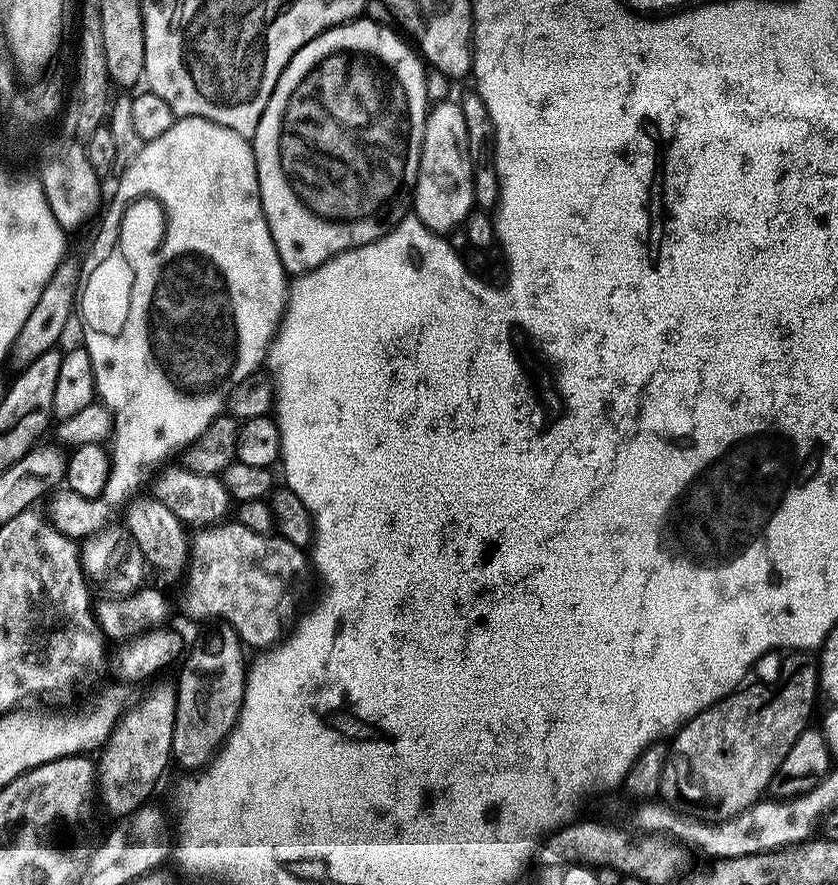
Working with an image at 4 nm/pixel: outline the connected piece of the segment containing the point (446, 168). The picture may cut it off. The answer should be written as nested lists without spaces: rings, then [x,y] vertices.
[[[455,99],[444,100],[441,104],[433,103],[424,119],[424,133],[420,147],[420,160],[414,165],[416,170],[416,186],[412,194],[411,207],[416,219],[421,220],[431,232],[448,234],[451,228],[459,229],[473,211],[472,198],[472,156],[468,152],[466,142],[466,118],[462,118],[462,110]]]

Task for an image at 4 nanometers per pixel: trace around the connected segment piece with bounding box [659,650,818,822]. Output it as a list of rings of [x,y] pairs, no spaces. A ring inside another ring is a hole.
[[[792,650],[785,656],[788,656],[784,660],[785,672],[773,684],[749,683],[737,688],[723,700],[711,704],[706,711],[698,713],[671,737],[660,779],[659,795],[664,796],[668,803],[665,805],[696,822],[721,822],[732,820],[739,812],[745,812],[768,792],[768,784],[778,766],[782,766],[782,758],[790,754],[794,738],[809,727],[811,720],[808,719],[816,704],[816,692],[818,696],[817,661],[813,657],[811,660],[808,657],[811,655],[804,650]]]

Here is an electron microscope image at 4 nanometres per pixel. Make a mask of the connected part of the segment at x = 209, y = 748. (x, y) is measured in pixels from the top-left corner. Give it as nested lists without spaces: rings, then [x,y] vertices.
[[[224,622],[209,640],[200,640],[187,649],[184,669],[176,685],[176,721],[172,754],[190,768],[205,765],[232,732],[244,701],[246,660],[242,641],[232,625]]]

